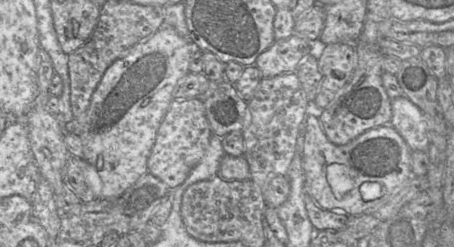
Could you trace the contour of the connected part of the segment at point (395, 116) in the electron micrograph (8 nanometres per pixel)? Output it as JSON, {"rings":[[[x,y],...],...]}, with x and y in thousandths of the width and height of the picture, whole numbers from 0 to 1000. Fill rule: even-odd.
{"rings":[[[890,385],[863,401],[861,433],[859,502],[888,555],[905,611],[943,615],[941,498],[925,437]]]}

